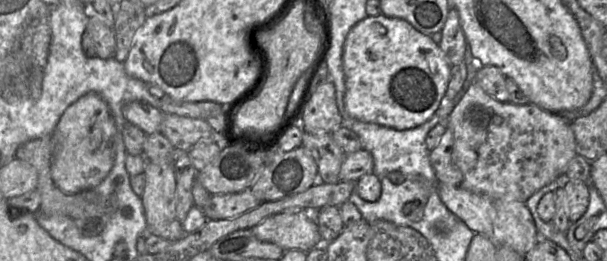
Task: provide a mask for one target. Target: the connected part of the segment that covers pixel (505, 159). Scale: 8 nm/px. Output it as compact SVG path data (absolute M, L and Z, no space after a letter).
M475 81L458 100L446 121L453 133L452 159L461 171L461 187L476 194L505 201L525 203L544 186L565 175L569 162L577 155L571 122L562 114L545 111L533 104L499 102Z

